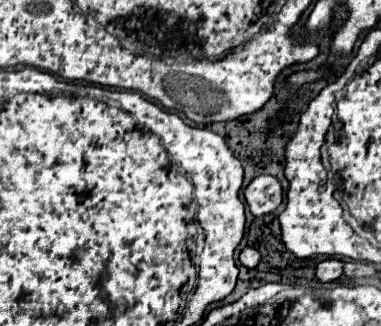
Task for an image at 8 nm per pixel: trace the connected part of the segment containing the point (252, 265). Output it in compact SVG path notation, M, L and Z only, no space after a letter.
M246 247L242 253L240 253L240 263L248 269L256 269L258 263L260 263L260 253L252 247Z

